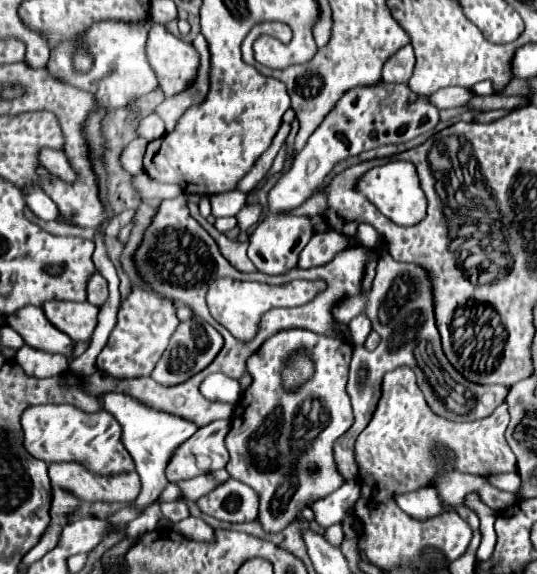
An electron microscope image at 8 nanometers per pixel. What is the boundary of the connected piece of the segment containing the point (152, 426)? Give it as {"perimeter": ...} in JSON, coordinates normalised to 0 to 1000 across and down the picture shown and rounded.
{"perimeter":[[[199,685],[192,692],[192,713],[210,720],[210,726],[222,733],[222,740],[229,747],[233,782],[244,789],[255,824],[263,831],[266,852],[263,852],[259,866],[251,869],[251,880],[274,883],[300,862],[300,855],[315,841],[307,831],[307,817],[311,817],[322,789],[337,779],[337,772],[345,772],[367,751],[367,744],[352,733],[337,733],[326,723],[277,713],[277,709],[263,706],[255,695],[240,692],[240,688],[225,688],[225,685]]]}

